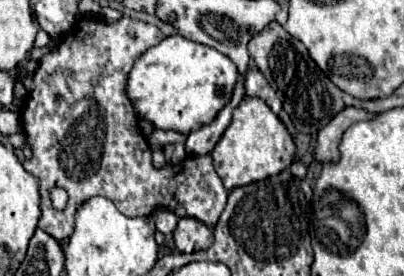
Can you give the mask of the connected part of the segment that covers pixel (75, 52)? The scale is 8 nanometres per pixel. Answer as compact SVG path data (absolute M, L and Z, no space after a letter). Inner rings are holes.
M122 16L118 22L108 24L98 18L82 18L64 38L56 52L46 54L40 60L40 68L34 72L36 88L30 92L24 110L22 110L22 124L24 134L32 146L32 158L24 162L24 168L40 178L40 196L42 196L42 218L38 226L44 232L50 232L62 248L66 246L68 236L74 230L74 214L76 208L94 198L104 196L114 202L114 206L124 216L150 216L158 208L172 210L178 218L196 218L206 226L216 226L224 206L228 192L214 172L212 156L198 156L186 158L182 164L166 164L164 168L156 168L152 164L150 146L138 126L136 110L126 92L128 72L134 66L136 58L140 58L150 46L156 46L164 40L164 34L158 26L134 20L130 16ZM52 188L64 188L68 192L68 204L64 210L56 210L50 200Z

